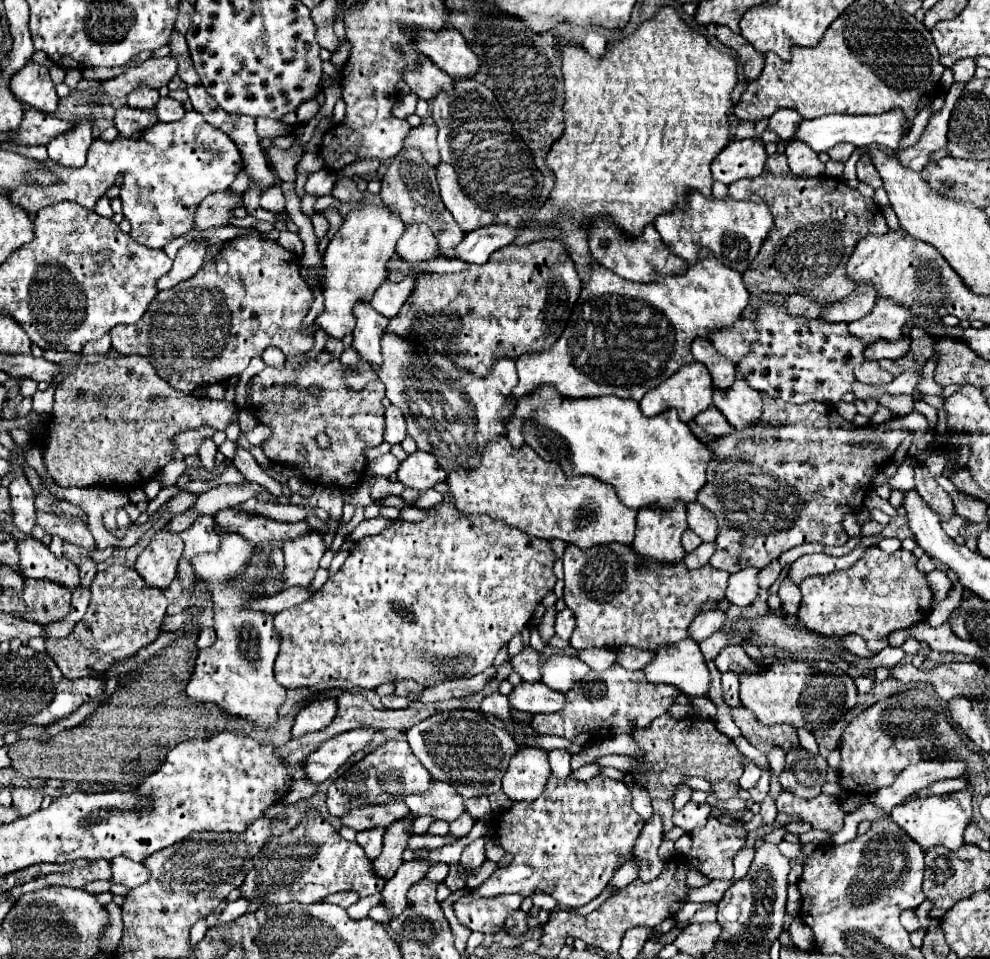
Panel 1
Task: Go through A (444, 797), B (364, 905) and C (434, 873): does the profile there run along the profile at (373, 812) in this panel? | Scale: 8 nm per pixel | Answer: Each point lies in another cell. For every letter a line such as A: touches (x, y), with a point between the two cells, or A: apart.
A: touches (406, 804)
B: apart
C: apart

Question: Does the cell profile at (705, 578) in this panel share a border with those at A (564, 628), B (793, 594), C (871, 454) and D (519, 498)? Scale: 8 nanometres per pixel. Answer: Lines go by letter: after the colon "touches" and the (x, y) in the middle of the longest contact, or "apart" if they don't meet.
A: touches (574, 620)
B: apart
C: touches (719, 569)
D: touches (597, 546)

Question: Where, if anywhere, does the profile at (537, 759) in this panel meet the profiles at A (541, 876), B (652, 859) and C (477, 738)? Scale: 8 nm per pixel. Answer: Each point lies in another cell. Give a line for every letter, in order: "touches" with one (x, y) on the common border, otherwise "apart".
A: touches (536, 797)
B: apart
C: touches (507, 767)

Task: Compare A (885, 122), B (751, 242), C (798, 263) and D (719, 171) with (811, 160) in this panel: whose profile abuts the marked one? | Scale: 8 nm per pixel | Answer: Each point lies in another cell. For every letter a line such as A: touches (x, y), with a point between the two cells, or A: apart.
A: touches (807, 145)
B: apart
C: touches (799, 175)
D: apart

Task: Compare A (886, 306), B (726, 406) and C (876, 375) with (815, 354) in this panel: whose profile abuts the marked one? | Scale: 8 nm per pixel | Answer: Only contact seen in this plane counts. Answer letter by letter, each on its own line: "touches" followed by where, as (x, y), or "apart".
A: touches (855, 336)
B: touches (749, 384)
C: touches (853, 370)

